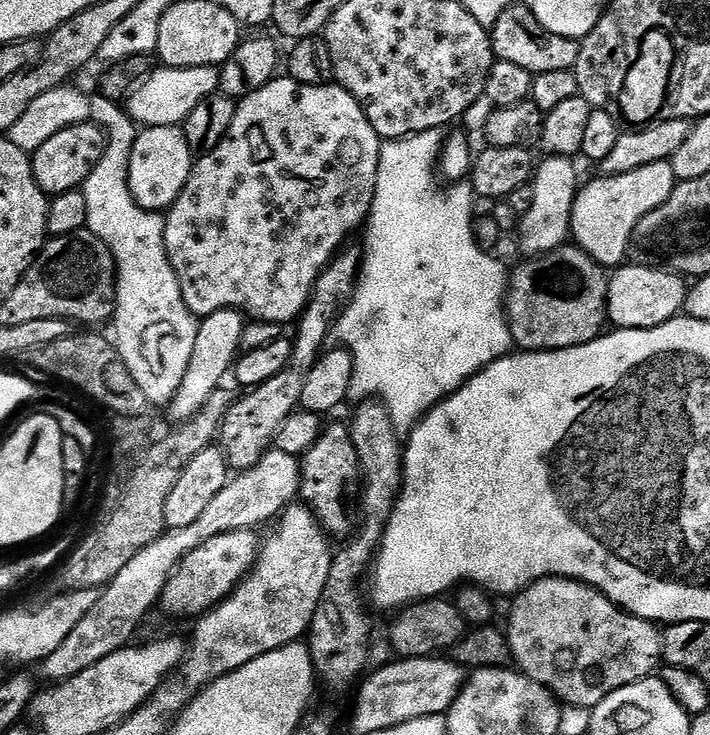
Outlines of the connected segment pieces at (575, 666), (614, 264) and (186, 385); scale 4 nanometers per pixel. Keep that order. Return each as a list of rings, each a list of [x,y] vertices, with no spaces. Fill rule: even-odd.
[[[547,576],[544,580],[537,580],[536,583],[528,585],[527,588],[524,589],[523,592],[519,593],[511,601],[512,604],[512,613],[508,616],[508,628],[506,627],[506,635],[508,640],[538,640],[540,644],[538,645],[538,650],[534,650],[534,654],[530,654],[530,648],[528,648],[528,654],[525,658],[522,659],[522,671],[525,676],[528,676],[534,682],[538,682],[542,686],[546,686],[550,691],[552,691],[552,695],[559,698],[565,705],[572,705],[574,707],[584,707],[593,710],[596,708],[602,701],[607,698],[608,695],[614,694],[615,691],[618,691],[620,687],[630,686],[632,683],[638,683],[639,680],[644,680],[648,677],[651,677],[653,673],[657,671],[661,667],[662,664],[662,632],[659,627],[651,620],[644,620],[641,616],[633,616],[631,612],[626,612],[624,609],[619,608],[617,604],[613,604],[611,600],[608,599],[607,596],[604,595],[603,592],[599,592],[596,588],[590,588],[586,584],[580,583],[578,580],[566,580],[559,576]]]
[[[667,160],[650,162],[650,166],[638,166],[638,170],[630,170],[626,174],[600,174],[597,177],[576,193],[570,236],[576,247],[581,248],[595,264],[602,265],[605,270],[615,270],[625,263],[629,255],[638,222],[642,222],[650,210],[658,210],[658,206],[670,198],[678,181]]]
[[[219,308],[214,314],[203,317],[197,323],[194,338],[194,354],[190,354],[190,366],[186,366],[186,374],[182,384],[174,394],[174,398],[166,406],[166,412],[172,422],[183,422],[198,414],[198,410],[209,407],[212,391],[231,373],[240,343],[244,340],[244,320],[235,308]]]

